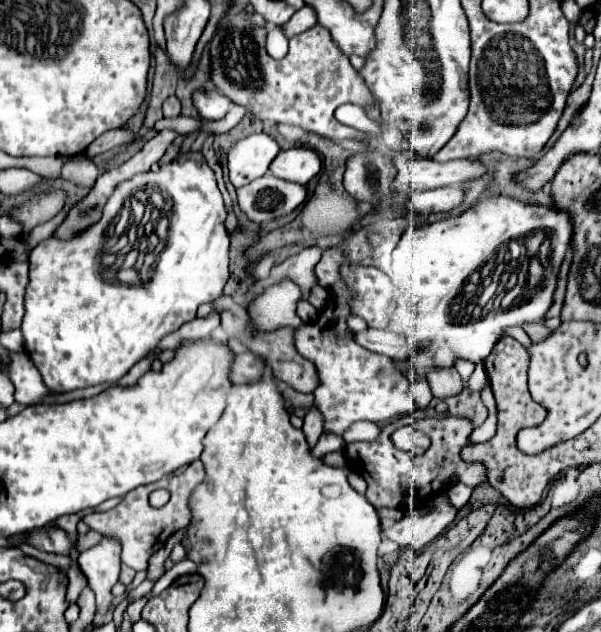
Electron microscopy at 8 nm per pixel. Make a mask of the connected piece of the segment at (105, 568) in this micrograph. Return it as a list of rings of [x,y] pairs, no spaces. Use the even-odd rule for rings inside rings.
[[[102,535],[102,541],[92,549],[80,553],[78,565],[88,579],[90,589],[96,593],[96,609],[98,613],[108,611],[112,601],[112,585],[120,575],[120,551],[122,545],[116,537]]]

